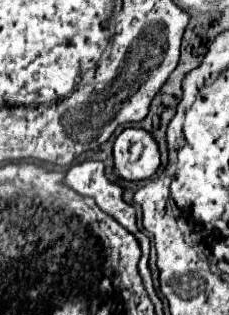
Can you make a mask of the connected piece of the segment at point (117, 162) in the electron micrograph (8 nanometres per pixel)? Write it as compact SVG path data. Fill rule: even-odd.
M123 129L113 145L113 169L119 179L143 181L159 169L159 149L151 133L143 129ZM133 147L137 155L133 153Z

